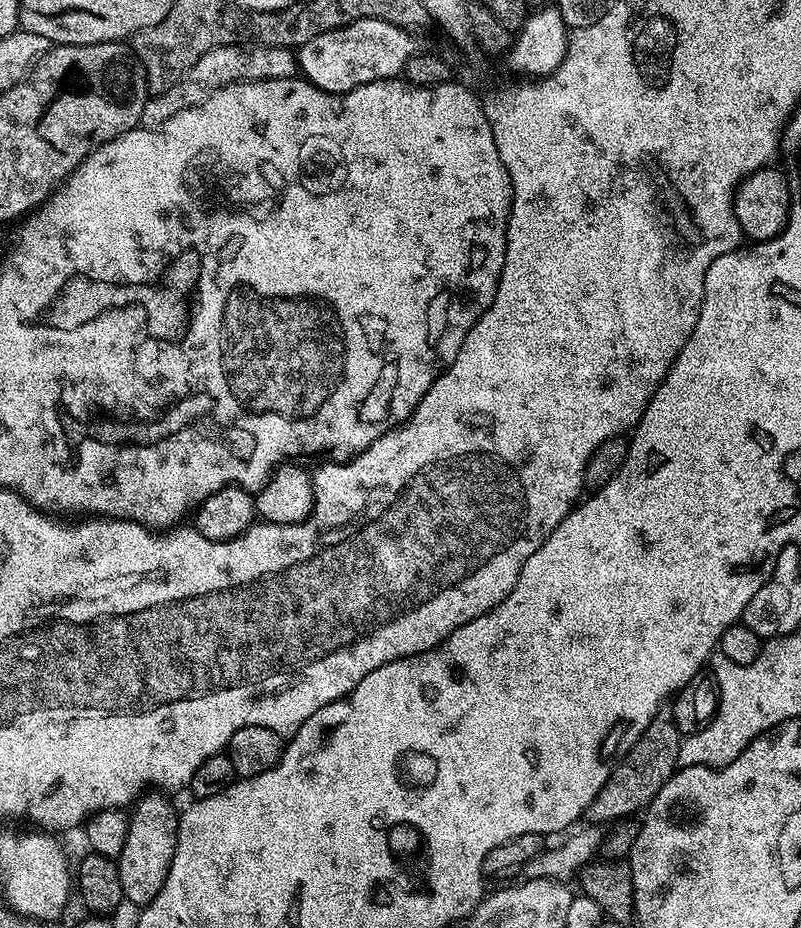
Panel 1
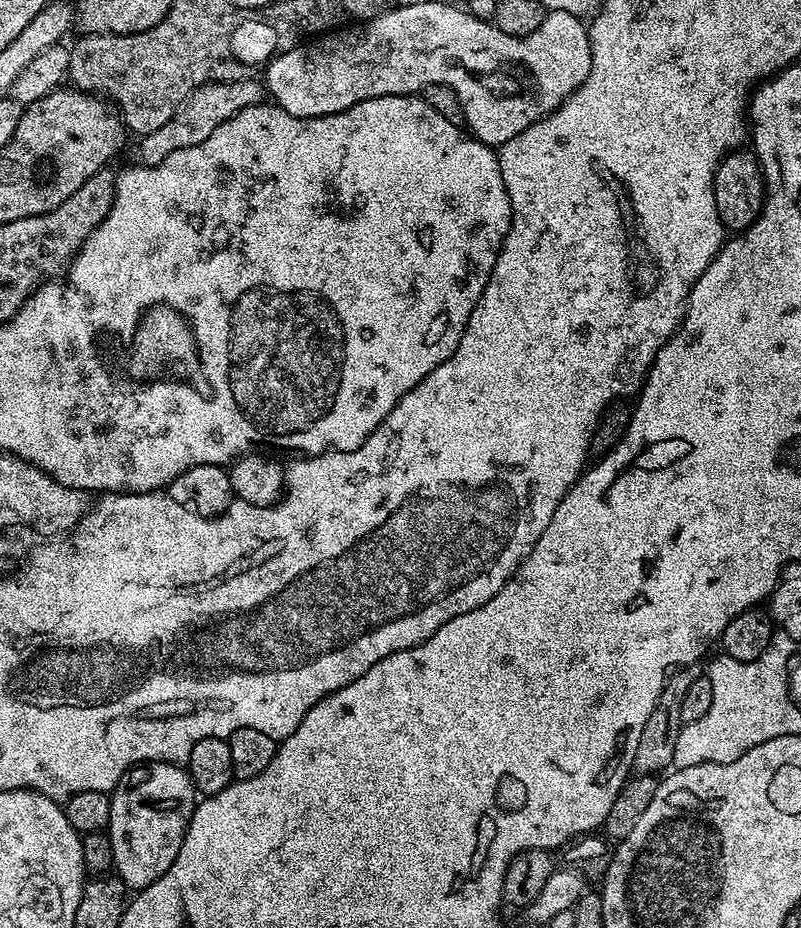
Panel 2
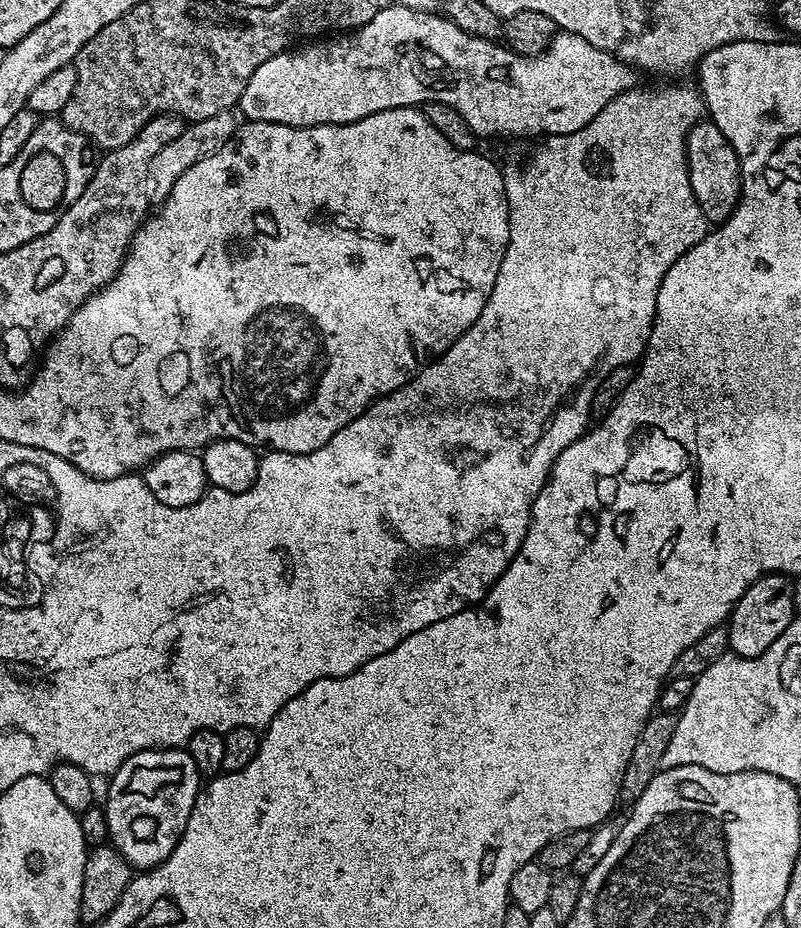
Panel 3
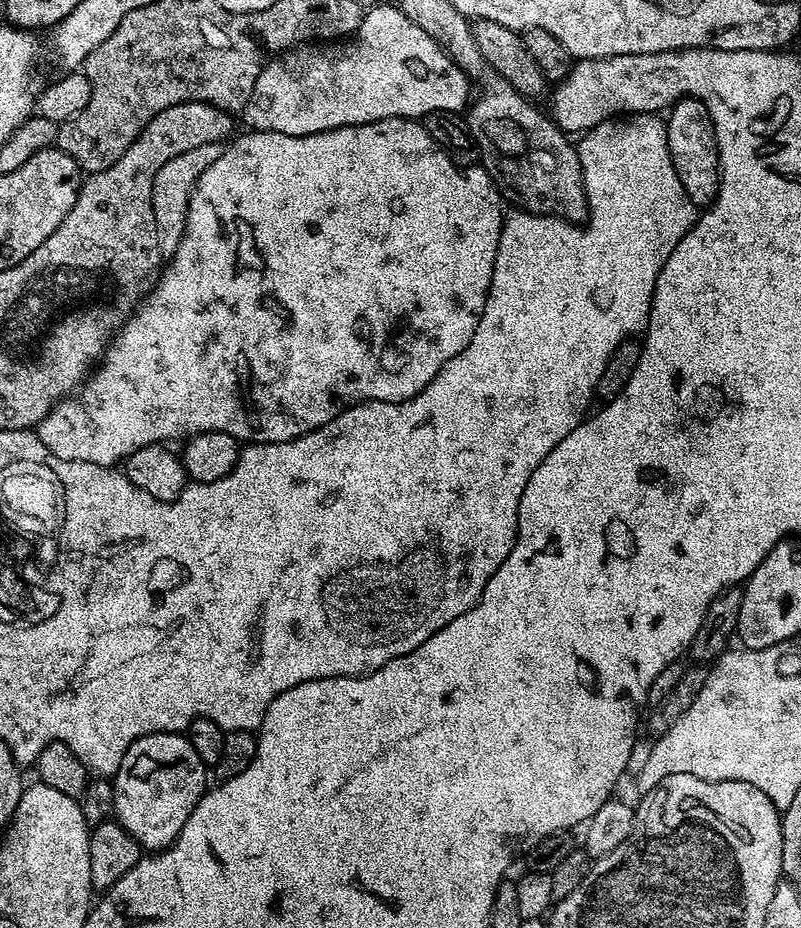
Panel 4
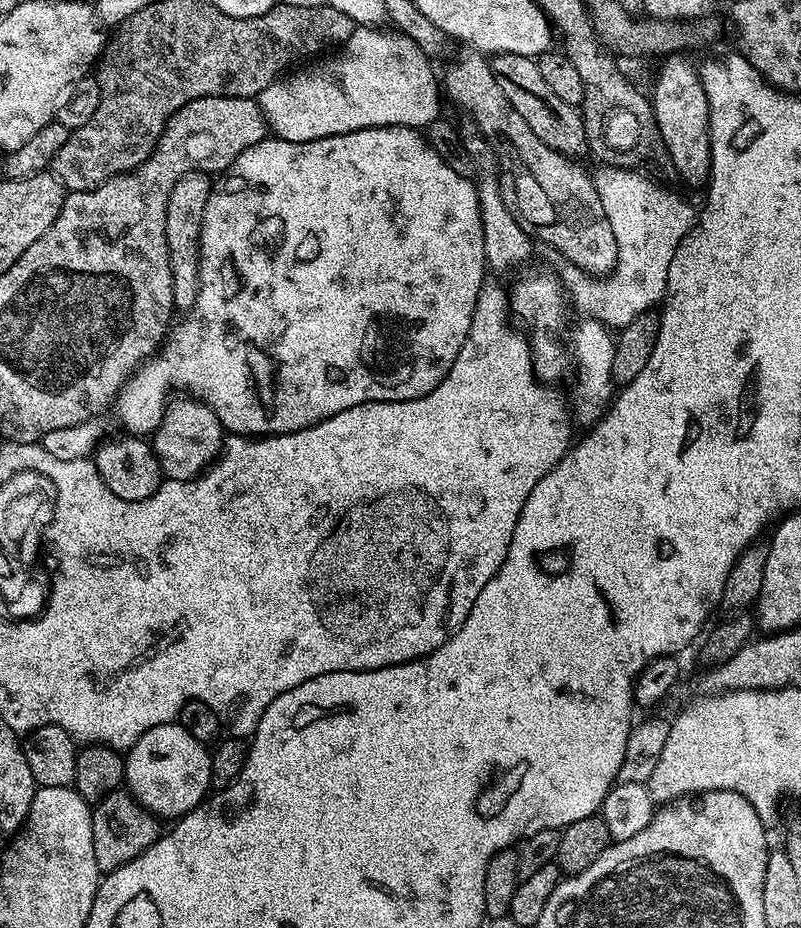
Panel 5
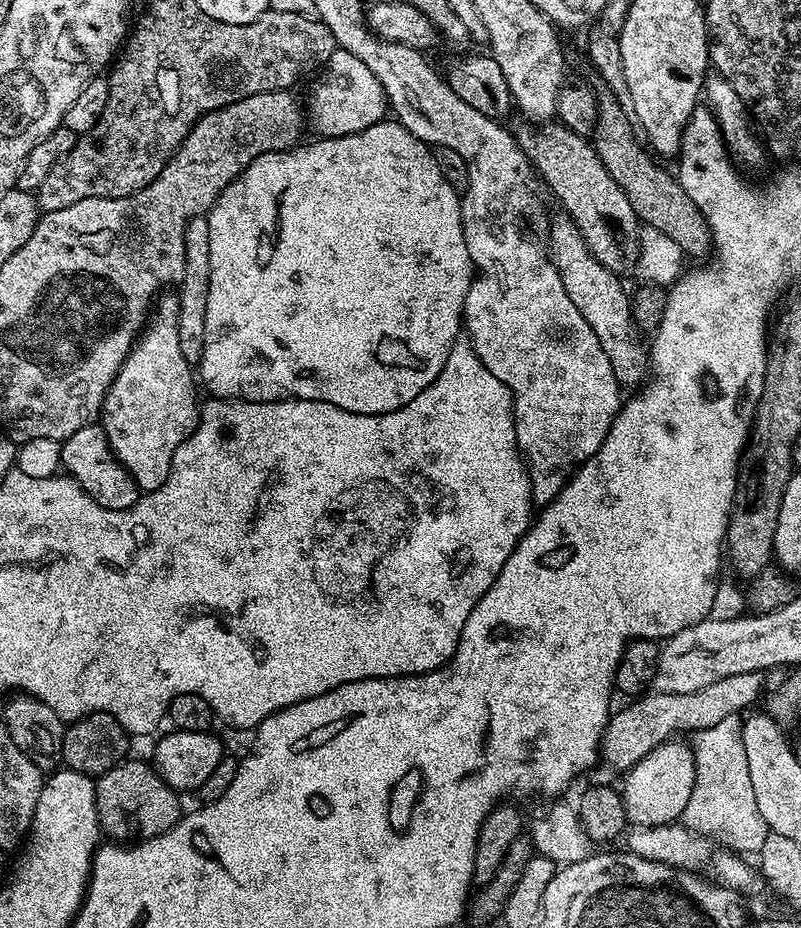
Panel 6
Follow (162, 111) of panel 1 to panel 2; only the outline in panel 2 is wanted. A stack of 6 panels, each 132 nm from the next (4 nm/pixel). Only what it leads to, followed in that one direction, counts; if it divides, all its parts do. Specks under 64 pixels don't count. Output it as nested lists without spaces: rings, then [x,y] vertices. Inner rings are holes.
[[[245,78],[242,80],[209,82],[203,84],[201,88],[195,88],[191,96],[169,118],[166,126],[139,137],[141,156],[139,159],[145,164],[162,162],[162,158],[174,154],[174,150],[182,150],[186,146],[196,146],[198,142],[206,142],[206,138],[210,138],[210,134],[214,134],[214,130],[222,122],[226,122],[231,116],[238,114],[238,110],[246,110],[246,106],[265,103],[265,85],[259,79],[256,80]]]

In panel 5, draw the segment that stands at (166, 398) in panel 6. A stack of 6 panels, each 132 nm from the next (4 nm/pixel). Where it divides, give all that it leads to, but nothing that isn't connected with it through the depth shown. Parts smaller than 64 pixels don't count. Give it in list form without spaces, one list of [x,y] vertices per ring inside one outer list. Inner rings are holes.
[[[180,398],[184,400],[169,399],[165,409],[164,417],[160,419],[160,425],[156,431],[151,433],[150,443],[152,450],[158,462],[160,463],[160,471],[169,480],[195,480],[207,469],[220,454],[220,449],[224,446],[226,433],[224,428],[218,422],[218,418],[214,414],[214,410],[210,410],[208,404],[203,404],[195,398]]]

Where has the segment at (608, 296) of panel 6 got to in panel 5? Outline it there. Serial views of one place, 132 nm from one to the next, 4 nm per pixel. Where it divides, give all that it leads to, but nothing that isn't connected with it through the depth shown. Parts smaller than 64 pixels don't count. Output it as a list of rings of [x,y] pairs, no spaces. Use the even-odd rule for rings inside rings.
[[[464,50],[464,53],[457,58],[456,64],[452,64],[448,68],[448,73],[442,76],[442,88],[448,96],[465,112],[466,115],[472,119],[472,124],[475,131],[480,137],[488,143],[488,149],[491,150],[492,155],[496,158],[498,165],[498,175],[500,178],[500,193],[506,202],[506,206],[511,210],[512,216],[520,223],[520,227],[528,233],[529,237],[541,240],[544,244],[549,244],[556,252],[561,252],[562,255],[568,259],[567,263],[573,268],[580,268],[582,271],[588,273],[593,278],[607,277],[614,269],[616,269],[616,259],[618,258],[618,242],[614,242],[614,230],[610,230],[610,222],[606,218],[606,210],[602,210],[602,202],[598,198],[598,190],[594,183],[593,177],[584,170],[580,162],[577,162],[571,156],[563,156],[558,150],[554,150],[550,146],[546,146],[546,142],[542,142],[542,138],[538,138],[538,134],[534,134],[534,130],[530,130],[530,126],[526,126],[526,122],[522,119],[522,114],[518,114],[518,110],[514,110],[514,106],[508,104],[506,94],[500,85],[500,77],[492,72],[492,65],[486,59],[485,53],[477,52],[475,50]]]

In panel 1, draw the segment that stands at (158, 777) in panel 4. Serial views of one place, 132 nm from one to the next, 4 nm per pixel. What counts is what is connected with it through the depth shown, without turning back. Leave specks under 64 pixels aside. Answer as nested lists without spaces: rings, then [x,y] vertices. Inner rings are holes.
[[[156,790],[149,791],[135,801],[130,812],[126,846],[122,846],[122,854],[118,857],[122,890],[129,905],[143,906],[158,898],[174,862],[180,817],[178,808],[164,796],[167,795]]]

